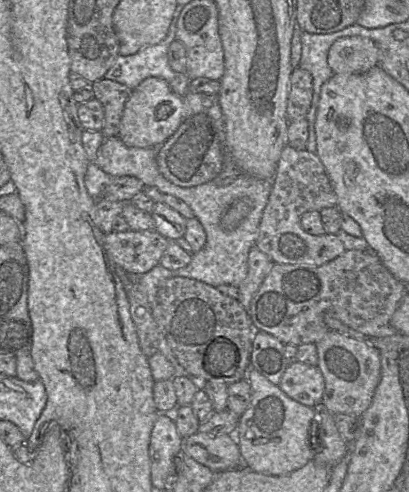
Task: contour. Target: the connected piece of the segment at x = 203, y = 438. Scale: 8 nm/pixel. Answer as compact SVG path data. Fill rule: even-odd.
M198 431L183 438L182 450L214 472L243 466L240 447L234 435L212 436Z

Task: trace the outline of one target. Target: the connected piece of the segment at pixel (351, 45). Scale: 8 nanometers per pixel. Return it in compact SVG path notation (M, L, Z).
M342 37L331 45L327 63L334 74L365 73L378 65L378 48L367 37Z

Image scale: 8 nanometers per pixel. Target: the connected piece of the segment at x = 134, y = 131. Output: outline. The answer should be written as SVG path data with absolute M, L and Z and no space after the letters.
M146 78L131 92L126 102L117 136L128 147L161 146L178 129L183 110L183 98L176 95L165 80Z

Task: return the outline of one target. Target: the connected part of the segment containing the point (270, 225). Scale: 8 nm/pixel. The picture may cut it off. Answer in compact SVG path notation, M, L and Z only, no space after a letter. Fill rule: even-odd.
M287 145L277 165L273 188L263 213L256 247L275 264L322 266L342 255L346 249L336 234L311 235L301 226L301 216L309 211L336 207L337 197L316 153Z

